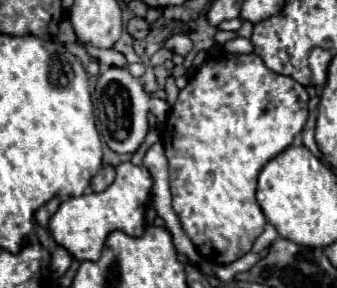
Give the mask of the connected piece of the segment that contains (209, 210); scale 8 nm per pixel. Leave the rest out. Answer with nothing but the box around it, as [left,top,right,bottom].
[163,52,309,264]

